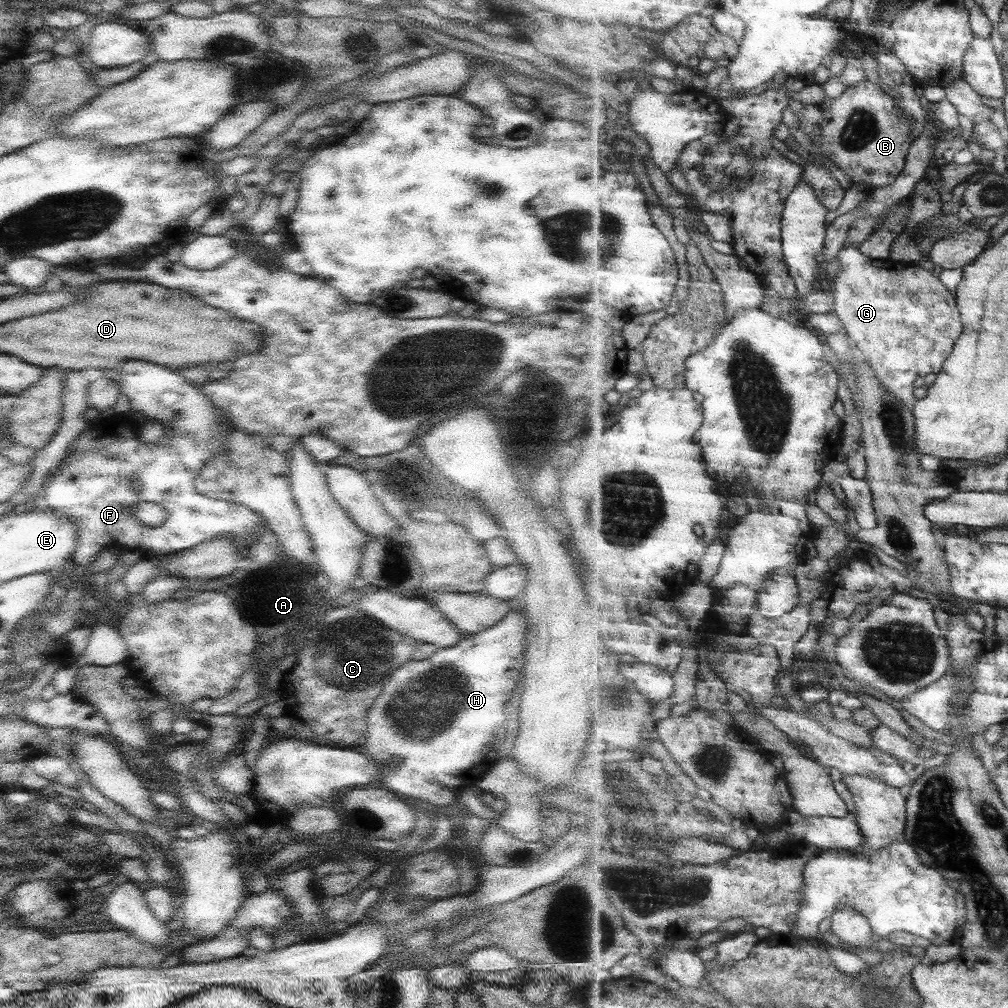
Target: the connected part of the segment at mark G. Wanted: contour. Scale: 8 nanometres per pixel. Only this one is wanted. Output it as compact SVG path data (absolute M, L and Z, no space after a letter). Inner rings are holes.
M846 242L844 247L840 250L837 259L841 268L833 277L834 312L840 318L844 330L847 331L854 346L865 355L865 361L867 361L869 367L875 371L877 379L879 379L879 381L885 385L885 388L893 394L895 398L899 399L901 403L905 403L905 405L908 406L915 405L915 396L913 396L915 386L913 386L913 382L915 382L917 378L927 376L927 374L939 376L944 368L945 362L949 359L949 356L951 356L953 348L955 348L955 344L957 344L957 340L964 332L964 321L960 315L960 308L956 301L956 295L941 282L941 279L937 275L934 276L929 270L925 270L925 268L921 268L921 266L911 261L905 263L903 261L893 261L889 258L873 259L870 256L865 256L865 253L861 252L859 244L857 243Z

